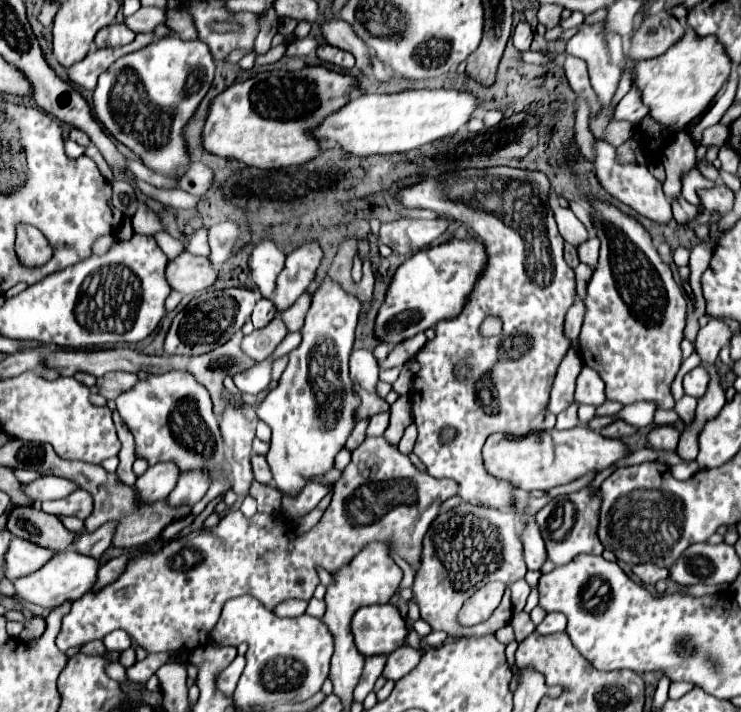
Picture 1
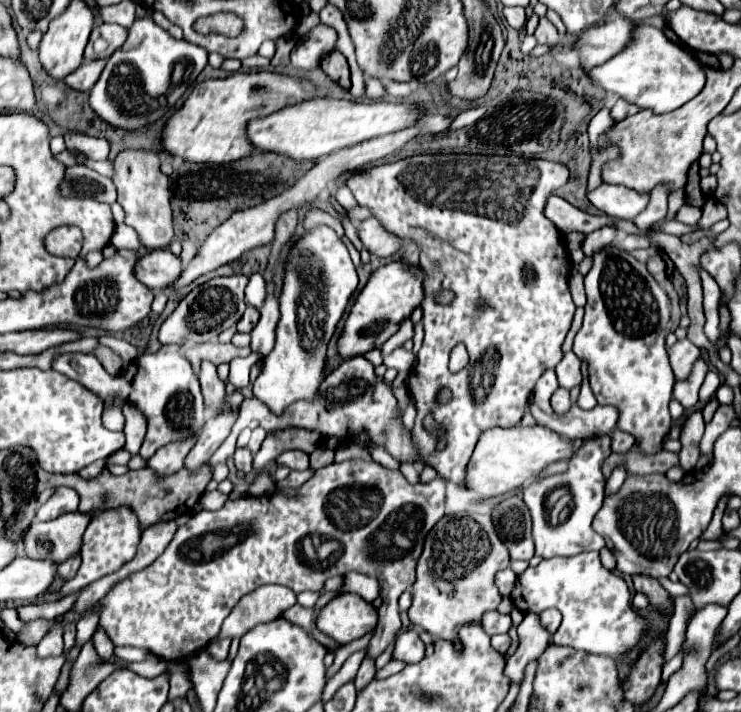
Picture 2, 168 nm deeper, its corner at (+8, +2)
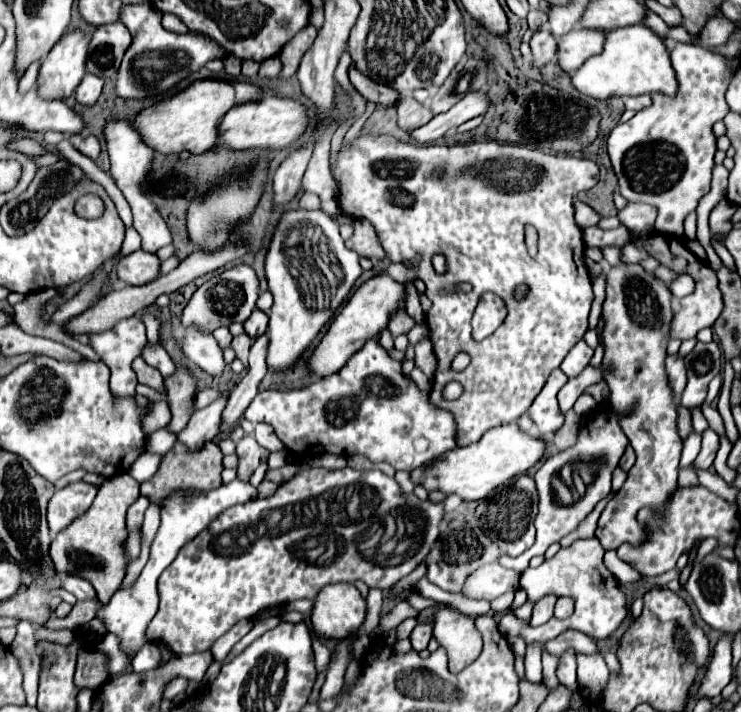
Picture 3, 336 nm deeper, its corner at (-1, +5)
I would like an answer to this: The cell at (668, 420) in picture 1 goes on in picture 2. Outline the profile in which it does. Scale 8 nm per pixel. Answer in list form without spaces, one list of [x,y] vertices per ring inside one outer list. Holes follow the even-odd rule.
[[[624,465],[617,466],[611,476],[606,480],[605,496],[615,493],[620,489],[627,477],[627,470]]]

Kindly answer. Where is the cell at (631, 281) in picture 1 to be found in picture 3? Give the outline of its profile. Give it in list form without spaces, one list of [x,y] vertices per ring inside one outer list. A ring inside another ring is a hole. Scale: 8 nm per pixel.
[[[621,262],[605,276],[607,298],[603,302],[603,364],[607,366],[605,382],[611,390],[609,402],[617,412],[625,412],[635,404],[635,412],[631,416],[623,416],[621,426],[637,454],[637,462],[629,470],[621,490],[607,502],[595,530],[595,536],[605,550],[617,550],[621,544],[641,546],[647,542],[647,528],[637,522],[637,512],[641,508],[649,508],[653,514],[663,512],[663,506],[677,490],[677,468],[683,442],[677,434],[677,410],[663,370],[667,356],[667,330],[673,318],[671,292],[639,264]]]

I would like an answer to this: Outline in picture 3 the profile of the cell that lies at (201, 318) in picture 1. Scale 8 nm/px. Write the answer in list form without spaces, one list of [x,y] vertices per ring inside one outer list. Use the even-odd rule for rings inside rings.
[[[237,264],[213,276],[201,288],[197,288],[197,292],[193,294],[193,298],[183,310],[183,326],[195,324],[203,332],[213,332],[219,326],[229,326],[233,322],[245,322],[249,314],[255,310],[257,296],[259,296],[259,280],[257,280],[255,270],[247,264]]]

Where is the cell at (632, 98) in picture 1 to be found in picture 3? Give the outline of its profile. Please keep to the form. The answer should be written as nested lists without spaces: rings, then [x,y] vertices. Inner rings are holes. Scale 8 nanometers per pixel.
[[[649,94],[625,96],[623,102],[625,102],[625,108],[629,108],[629,110],[643,110],[643,108],[647,108],[651,104],[651,96]]]

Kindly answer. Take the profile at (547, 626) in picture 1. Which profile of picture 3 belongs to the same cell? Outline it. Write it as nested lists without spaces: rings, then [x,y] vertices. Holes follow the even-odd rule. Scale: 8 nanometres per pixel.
[[[559,598],[555,604],[555,618],[569,618],[573,614],[573,598]]]

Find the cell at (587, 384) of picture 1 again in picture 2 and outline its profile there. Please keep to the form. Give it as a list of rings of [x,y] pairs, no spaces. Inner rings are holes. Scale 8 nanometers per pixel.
[[[570,351],[564,355],[564,359],[556,365],[556,375],[558,383],[564,389],[574,389],[582,385],[582,361]]]

